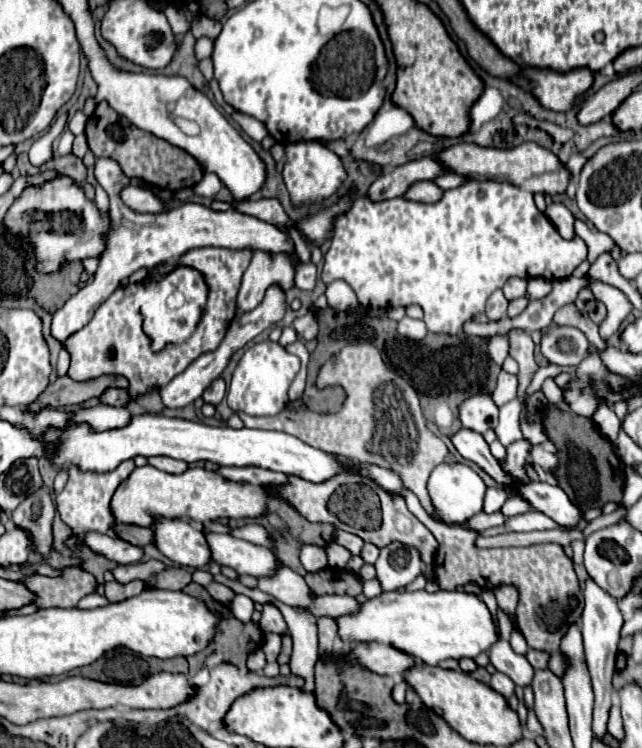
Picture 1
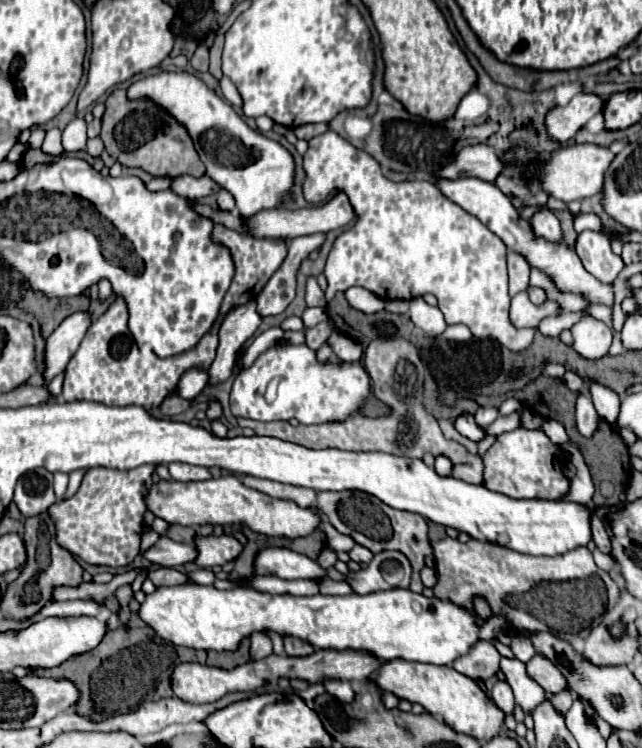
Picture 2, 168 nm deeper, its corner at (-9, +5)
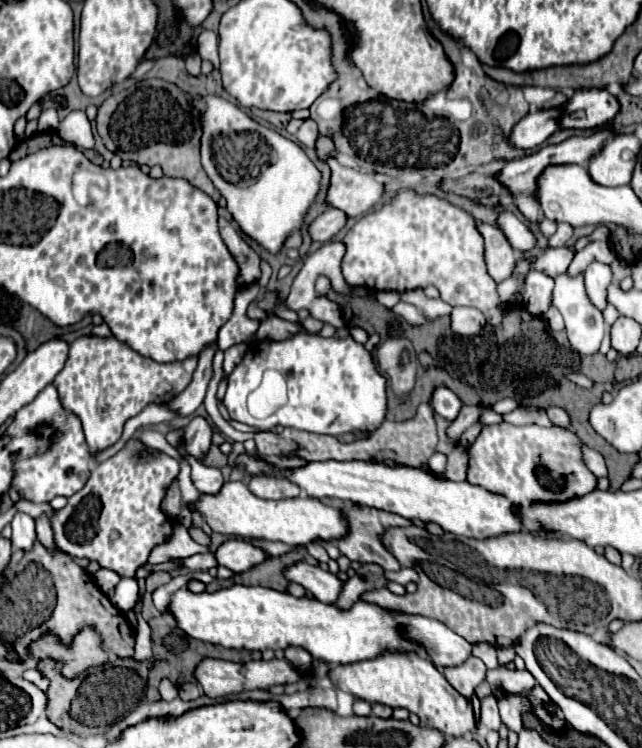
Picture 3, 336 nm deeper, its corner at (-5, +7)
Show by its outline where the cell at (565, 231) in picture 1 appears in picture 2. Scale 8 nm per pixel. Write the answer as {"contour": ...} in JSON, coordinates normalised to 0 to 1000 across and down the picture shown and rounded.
{"contour":[[[928,309],[903,311],[897,325],[897,338],[913,362],[919,362],[938,378],[953,378],[963,370],[963,365],[972,360],[969,346],[956,341],[950,333],[950,320],[938,311]]]}

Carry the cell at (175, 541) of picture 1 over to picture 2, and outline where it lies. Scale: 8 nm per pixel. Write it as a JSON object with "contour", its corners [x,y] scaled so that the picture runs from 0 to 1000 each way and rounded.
{"contour":[[[346,715],[346,718],[305,718],[305,755],[312,758],[333,758],[349,755],[355,750],[364,750],[377,739],[377,726],[364,718]]]}

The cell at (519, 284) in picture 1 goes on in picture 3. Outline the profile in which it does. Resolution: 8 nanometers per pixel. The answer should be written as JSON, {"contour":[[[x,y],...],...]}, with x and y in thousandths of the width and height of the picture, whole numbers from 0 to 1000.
{"contour":[[[748,298],[745,309],[754,317],[757,354],[763,360],[763,368],[769,370],[773,378],[794,373],[804,360],[804,341],[794,333],[788,317],[782,317],[782,309],[776,303],[760,301],[760,298]]]}

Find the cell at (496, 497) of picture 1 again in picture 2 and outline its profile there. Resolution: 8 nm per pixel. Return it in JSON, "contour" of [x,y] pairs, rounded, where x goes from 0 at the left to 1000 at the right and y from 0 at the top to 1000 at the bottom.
{"contour":[[[801,574],[773,584],[769,595],[754,606],[754,648],[766,656],[801,667],[875,667],[888,654],[879,630],[879,606],[860,592],[844,574]]]}

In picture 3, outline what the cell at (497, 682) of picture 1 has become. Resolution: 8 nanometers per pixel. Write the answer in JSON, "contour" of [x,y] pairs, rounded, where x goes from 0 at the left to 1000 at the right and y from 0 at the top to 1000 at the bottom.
{"contour":[[[760,929],[751,934],[751,948],[748,948],[748,961],[763,972],[763,975],[779,975],[782,961],[776,951],[776,934],[769,929]]]}

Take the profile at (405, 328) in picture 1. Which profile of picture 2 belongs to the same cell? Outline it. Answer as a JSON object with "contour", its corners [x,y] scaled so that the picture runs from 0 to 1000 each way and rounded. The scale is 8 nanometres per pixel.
{"contour":[[[657,397],[639,400],[639,426],[645,429],[648,437],[657,443],[676,448],[685,448],[692,443],[692,421],[682,410],[667,408]]]}

